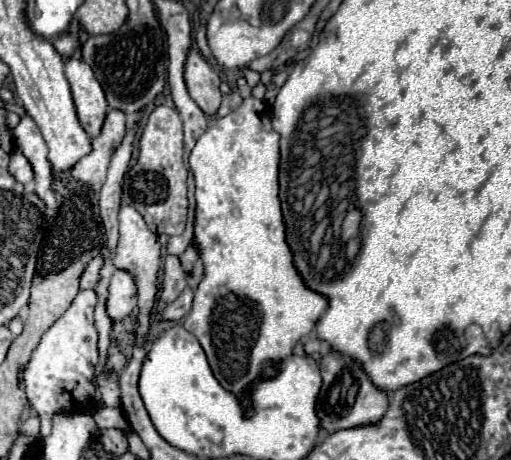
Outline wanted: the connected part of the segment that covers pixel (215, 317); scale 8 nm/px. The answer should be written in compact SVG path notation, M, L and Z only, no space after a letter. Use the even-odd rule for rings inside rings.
M251 96L235 112L217 118L197 140L189 164L197 186L195 244L205 264L205 278L195 290L193 310L185 318L183 328L199 340L219 384L247 402L245 416L249 418L253 416L249 388L259 378L267 380L279 374L281 360L293 354L295 344L315 328L315 322L327 310L327 298L309 290L293 264L279 202L279 134L271 128L265 102Z

